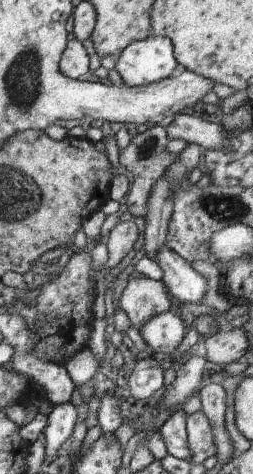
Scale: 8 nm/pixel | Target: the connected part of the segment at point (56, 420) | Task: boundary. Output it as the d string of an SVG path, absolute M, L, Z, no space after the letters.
M70 401L53 406L48 413L46 426L42 429L44 439L44 456L53 455L57 448L71 435L77 411Z

